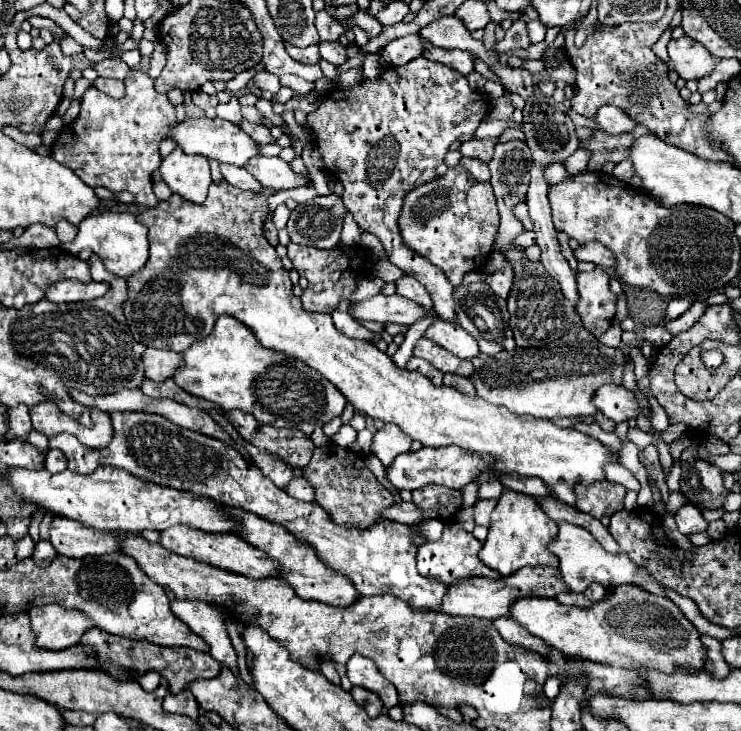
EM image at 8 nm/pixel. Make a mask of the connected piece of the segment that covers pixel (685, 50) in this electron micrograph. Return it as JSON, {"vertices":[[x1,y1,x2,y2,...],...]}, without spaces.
{"vertices":[[689,36,671,40,667,50,673,68,683,80,701,80,709,76,719,62,701,42,695,42]]}

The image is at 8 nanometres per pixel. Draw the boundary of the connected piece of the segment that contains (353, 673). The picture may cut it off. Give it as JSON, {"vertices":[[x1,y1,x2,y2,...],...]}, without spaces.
{"vertices":[[353,654,349,658,347,678,351,680,353,686,363,686,363,688,375,692,383,700,385,708,391,708,391,706,399,704,395,686,383,678,383,674,375,666,375,662,371,662,369,658,365,658,361,654]]}

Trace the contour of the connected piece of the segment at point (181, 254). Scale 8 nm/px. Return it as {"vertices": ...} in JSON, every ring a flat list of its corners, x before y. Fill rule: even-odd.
{"vertices":[[212,182,209,186,209,196,203,204,193,204,177,194,171,194,171,198,159,202,155,208,137,214,137,220,143,220,143,224,149,228,151,256,139,272,127,278,129,298,123,304,123,312,133,338,143,346,185,352,193,342,205,338,213,330,213,324,221,314,233,316,243,322,265,348,283,352,319,370,361,414,397,424,405,434,409,434,413,440,419,440,423,446,441,448,455,444,467,452,477,452,481,456,489,454,493,458,493,462,489,464,491,470,537,476,547,484,553,496,561,498,567,504,575,502,575,484,591,486,595,482,603,482,607,480,605,466,619,464,619,452,611,450,609,446,603,446,597,438,589,434,583,434,573,428,559,428,551,420,517,416,505,406,495,406,479,396,463,394,451,386,433,386,429,378,417,372,409,372,405,368,397,368,395,362,391,362,391,358,375,344,367,340,347,338,345,334,341,334,333,326,329,314,303,310,301,300,293,296,289,272,283,268,275,248,263,236,265,212,265,198,237,190,227,182]]}

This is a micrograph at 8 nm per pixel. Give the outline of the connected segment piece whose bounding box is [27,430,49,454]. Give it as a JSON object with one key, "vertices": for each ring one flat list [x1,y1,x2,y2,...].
{"vertices":[[31,430,31,434,29,434,27,438,29,438,29,442,31,442,35,448,39,448,43,454,47,452,47,448,49,448,49,438,47,438,45,434,39,434,39,432]]}

